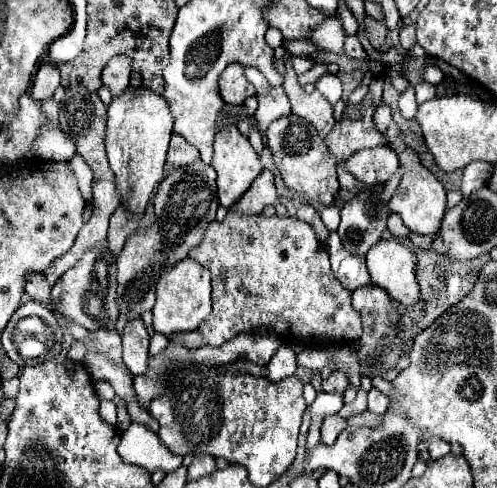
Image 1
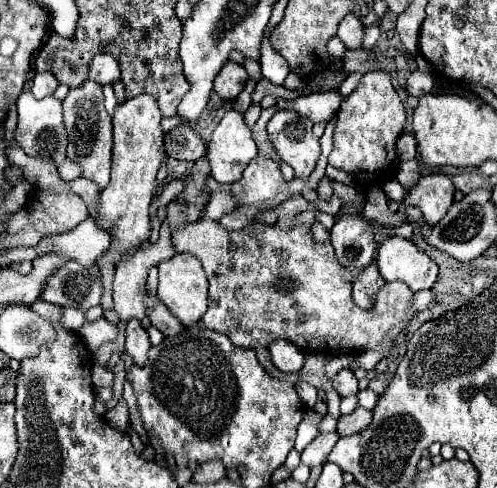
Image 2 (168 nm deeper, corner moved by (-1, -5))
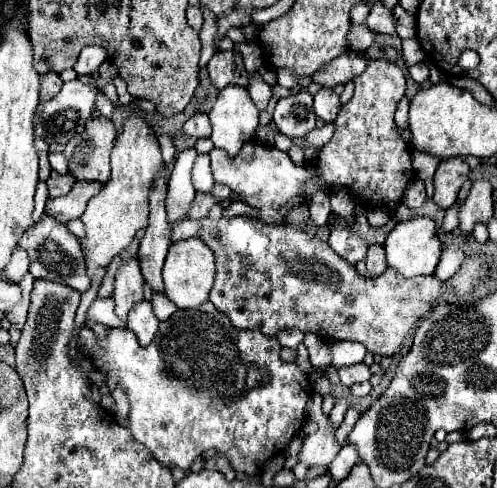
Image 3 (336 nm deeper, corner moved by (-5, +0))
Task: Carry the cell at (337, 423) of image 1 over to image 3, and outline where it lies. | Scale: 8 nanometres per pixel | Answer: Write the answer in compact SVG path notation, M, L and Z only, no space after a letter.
M318 418L318 432L304 438L298 460L306 466L330 466L330 462L340 452L340 444L334 438L334 430L328 428L328 418Z

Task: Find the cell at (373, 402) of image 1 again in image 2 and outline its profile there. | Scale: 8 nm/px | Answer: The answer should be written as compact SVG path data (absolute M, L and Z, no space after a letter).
M364 389L364 391L358 393L358 401L360 401L360 405L362 405L364 409L372 411L374 405L376 405L376 401L378 401L378 395L376 395L372 389Z

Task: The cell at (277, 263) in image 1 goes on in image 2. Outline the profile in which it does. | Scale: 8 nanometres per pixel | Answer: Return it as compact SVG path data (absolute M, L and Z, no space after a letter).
M200 219L196 223L188 223L180 229L176 229L172 233L172 243L176 247L178 253L190 253L190 255L196 255L208 275L208 281L210 281L210 307L206 311L206 315L202 317L202 327L204 329L210 329L210 331L218 331L222 335L226 335L232 345L236 347L244 347L244 349L256 349L256 347L266 347L270 345L272 341L276 339L284 339L291 341L294 345L298 345L304 353L334 353L334 351L340 351L340 349L380 349L382 343L384 343L384 337L390 333L392 327L396 327L402 319L406 319L406 313L408 313L408 307L410 307L410 301L412 301L412 291L404 285L404 283L386 283L382 289L380 289L380 295L374 303L374 307L370 311L364 311L360 309L354 301L352 301L352 283L348 283L344 277L342 277L342 265L338 263L334 251L332 251L332 245L330 243L320 243L312 237L308 225L298 225L298 227L288 227L288 229L282 229L282 227L276 227L276 225L256 225L252 229L242 229L242 231L228 231L224 229L218 221L208 221L208 219Z

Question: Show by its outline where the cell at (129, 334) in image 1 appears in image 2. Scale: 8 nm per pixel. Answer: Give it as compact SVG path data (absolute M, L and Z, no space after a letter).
M136 319L128 321L128 327L126 327L126 353L132 357L132 361L138 367L144 367L144 363L148 361L148 351L150 351L148 333L142 329L140 321L136 321Z

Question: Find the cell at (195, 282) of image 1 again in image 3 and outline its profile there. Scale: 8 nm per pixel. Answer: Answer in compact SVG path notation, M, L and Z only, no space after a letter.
M188 238L180 242L172 242L168 248L168 256L164 262L162 278L164 278L164 294L182 310L198 308L208 300L212 282L214 282L214 252L198 238Z

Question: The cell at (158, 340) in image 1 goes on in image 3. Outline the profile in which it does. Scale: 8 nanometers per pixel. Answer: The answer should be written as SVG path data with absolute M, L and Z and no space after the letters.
M152 294L152 306L154 306L154 312L160 320L168 320L172 316L172 312L176 310L176 304L172 304L172 300L168 300L164 294Z

